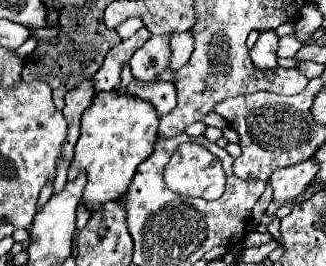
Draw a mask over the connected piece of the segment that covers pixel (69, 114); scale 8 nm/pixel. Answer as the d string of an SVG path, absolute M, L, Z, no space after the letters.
M86 80L78 88L66 94L66 106L62 110L66 122L68 122L68 136L62 144L62 160L72 160L74 154L74 144L80 134L80 116L82 112L92 104L92 82Z

